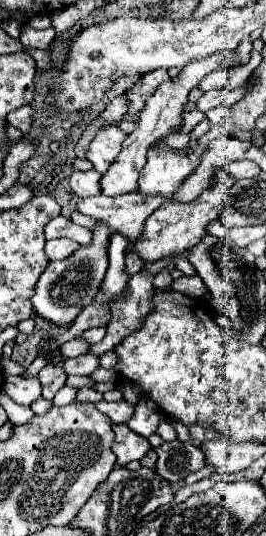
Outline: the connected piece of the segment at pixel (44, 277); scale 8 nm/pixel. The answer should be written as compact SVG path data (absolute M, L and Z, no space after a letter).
M99 222L99 228L93 232L95 240L91 246L81 246L73 256L61 260L61 262L49 262L49 266L45 268L45 272L41 274L37 286L35 286L35 294L31 298L33 302L33 310L59 324L59 326L69 326L79 312L89 306L95 298L95 294L99 292L99 286L103 282L105 270L107 270L107 244L109 244L109 226L105 222Z

